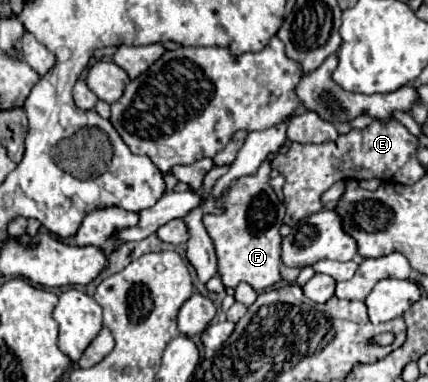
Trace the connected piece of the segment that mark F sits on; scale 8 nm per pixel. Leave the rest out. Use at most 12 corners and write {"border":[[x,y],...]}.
{"border":[[269,161],[203,215],[225,287],[281,281]]}

